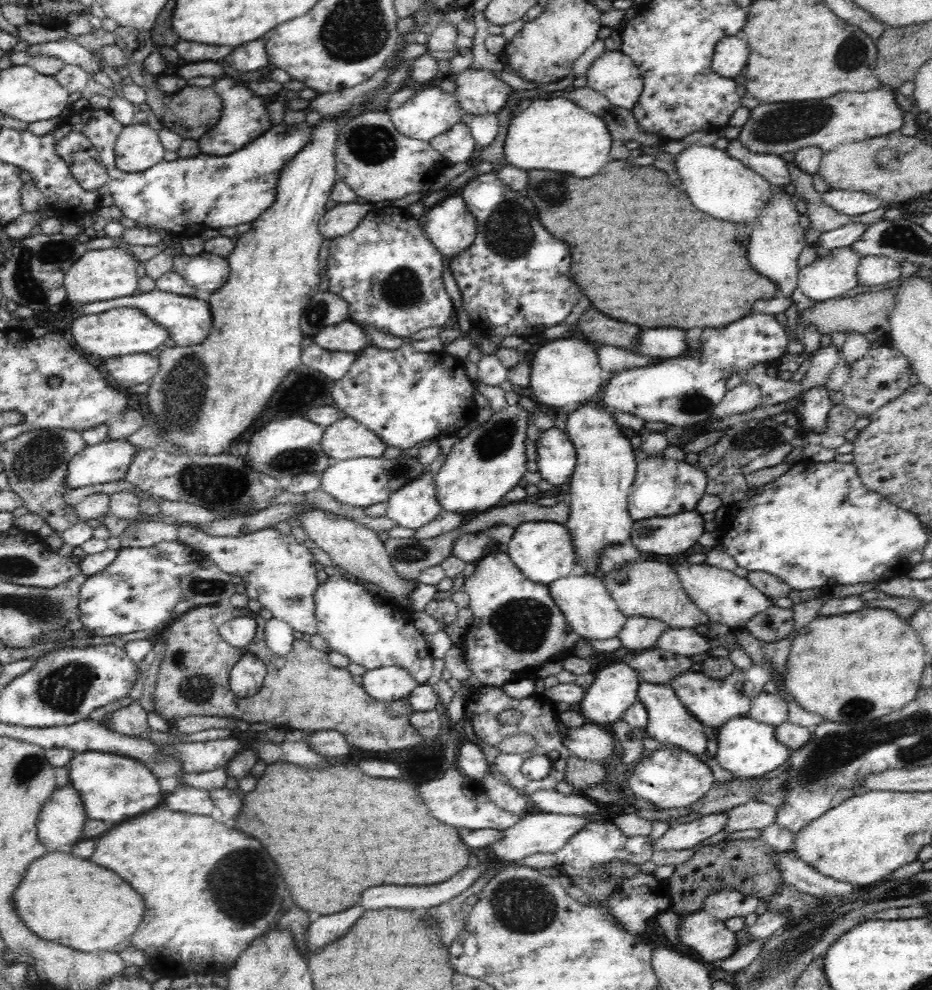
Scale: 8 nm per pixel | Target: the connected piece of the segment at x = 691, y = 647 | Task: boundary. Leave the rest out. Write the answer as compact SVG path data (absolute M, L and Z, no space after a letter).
M666 628L666 632L656 642L658 649L684 656L692 657L702 653L711 652L712 644L706 635L699 634L696 629Z

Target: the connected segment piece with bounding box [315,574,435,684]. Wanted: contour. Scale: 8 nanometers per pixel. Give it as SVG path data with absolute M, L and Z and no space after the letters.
M340 574L330 576L328 580L319 584L319 589L315 593L317 632L328 642L331 651L348 657L350 663L360 664L366 670L399 666L401 669L407 670L417 683L428 682L432 676L435 659L430 655L426 637L416 628L412 616L409 616L405 609L392 605L390 602L376 602L373 595L363 585L352 582Z

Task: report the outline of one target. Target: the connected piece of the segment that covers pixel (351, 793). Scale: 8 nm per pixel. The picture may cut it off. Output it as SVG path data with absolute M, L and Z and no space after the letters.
M273 762L267 765L266 772L261 775L262 778L257 780L256 790L248 792L244 798L244 806L240 810L240 814L236 816L236 828L244 830L246 834L256 836L258 840L262 840L262 844L270 846L276 844L276 848L268 848L268 850L276 850L270 852L272 858L278 864L280 874L286 880L286 888L294 898L294 904L308 910L308 912L318 912L318 914L336 914L342 912L354 904L358 904L362 900L362 892L366 888L372 886L384 886L384 884L396 884L396 886L430 886L430 884L438 884L450 880L452 876L456 876L458 872L462 872L464 868L468 867L474 861L474 854L472 849L464 843L463 839L458 836L458 828L448 826L436 818L430 816L422 796L418 794L418 790L404 782L404 780L386 780L386 778L372 778L366 776L358 766L354 766L354 762L348 764L336 764L336 766L322 766L322 768L314 768L314 770L306 770L300 766L294 766L290 762Z

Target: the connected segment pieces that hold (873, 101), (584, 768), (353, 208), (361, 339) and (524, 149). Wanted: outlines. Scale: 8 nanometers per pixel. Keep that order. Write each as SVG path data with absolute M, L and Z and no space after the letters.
M888 87L867 91L841 91L822 100L804 102L776 102L762 104L752 109L750 118L742 125L737 139L754 154L795 152L805 146L819 146L832 150L840 143L881 137L899 132L908 115L903 114L894 92Z
M576 755L566 760L565 781L572 784L576 790L602 783L608 778L608 770L597 762L592 762Z
M338 203L327 210L320 218L320 234L328 242L333 238L351 233L360 224L361 218L364 218L364 215L372 210L373 203Z
M351 320L324 326L312 338L318 346L329 351L359 353L370 346L364 329Z
M566 98L548 100L534 99L532 104L519 116L509 122L505 137L505 160L509 165L526 170L556 170L568 172L576 178L590 178L600 172L600 168L610 160L610 144L612 137L608 126L596 114L590 114Z

